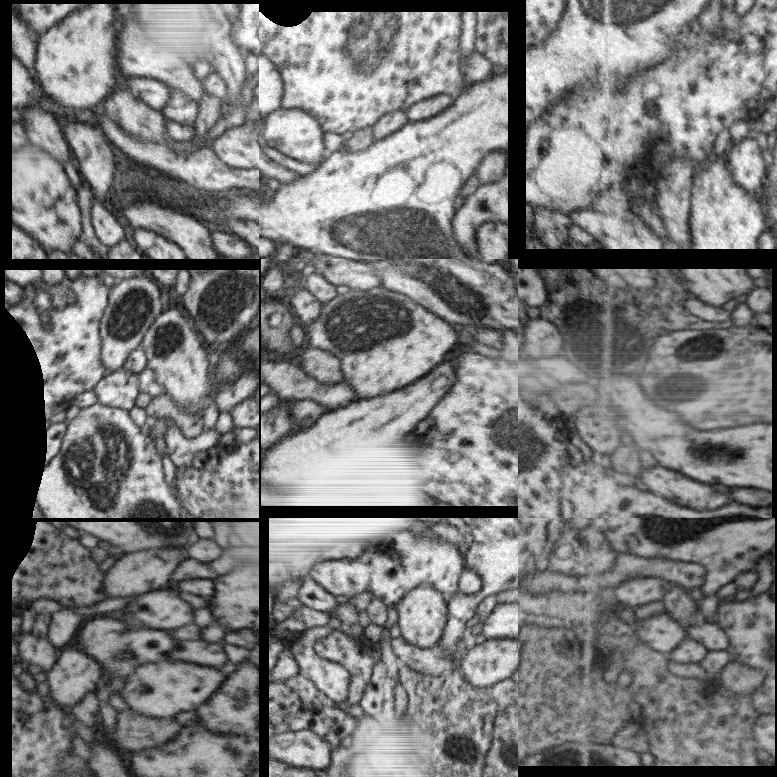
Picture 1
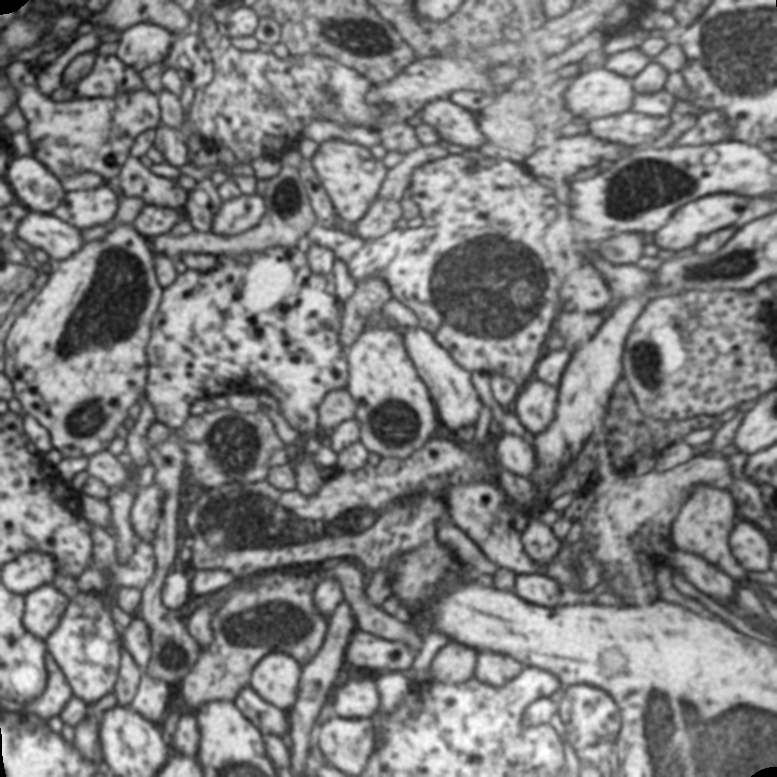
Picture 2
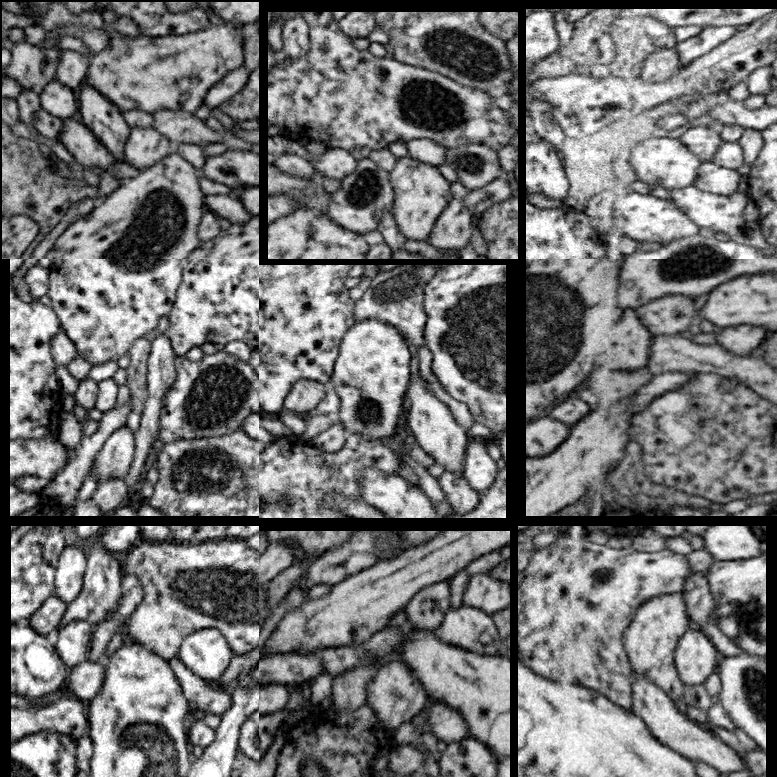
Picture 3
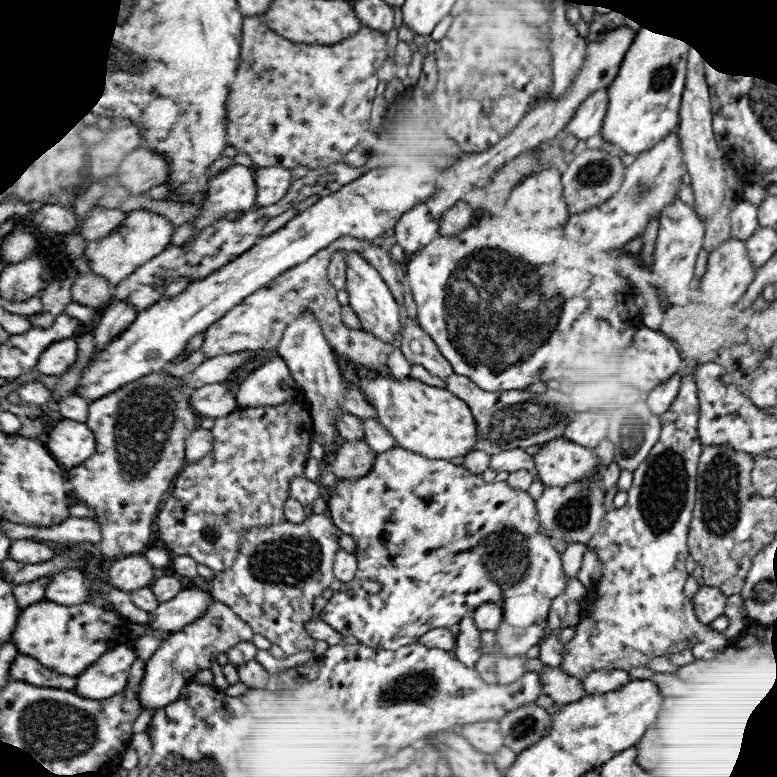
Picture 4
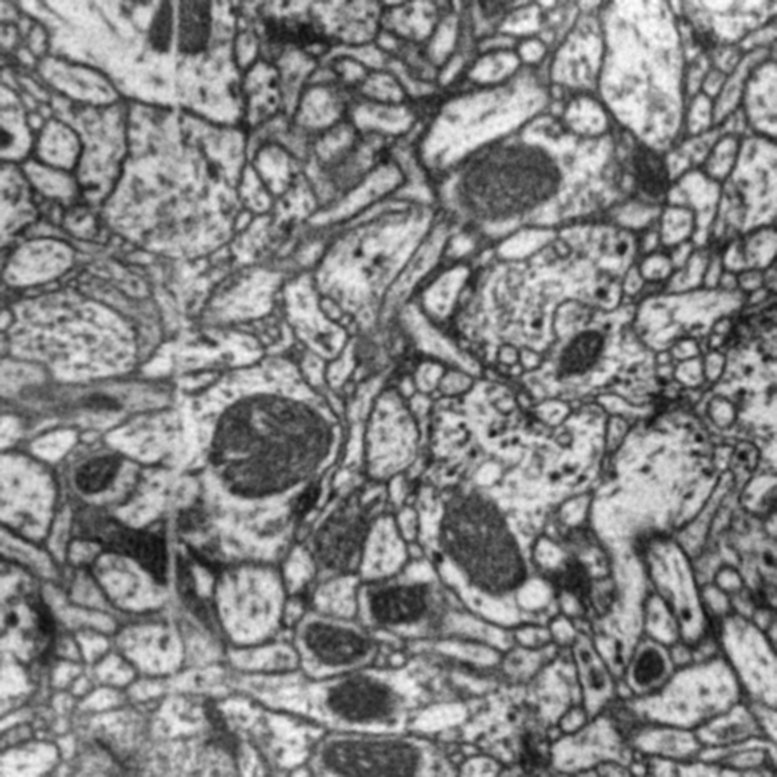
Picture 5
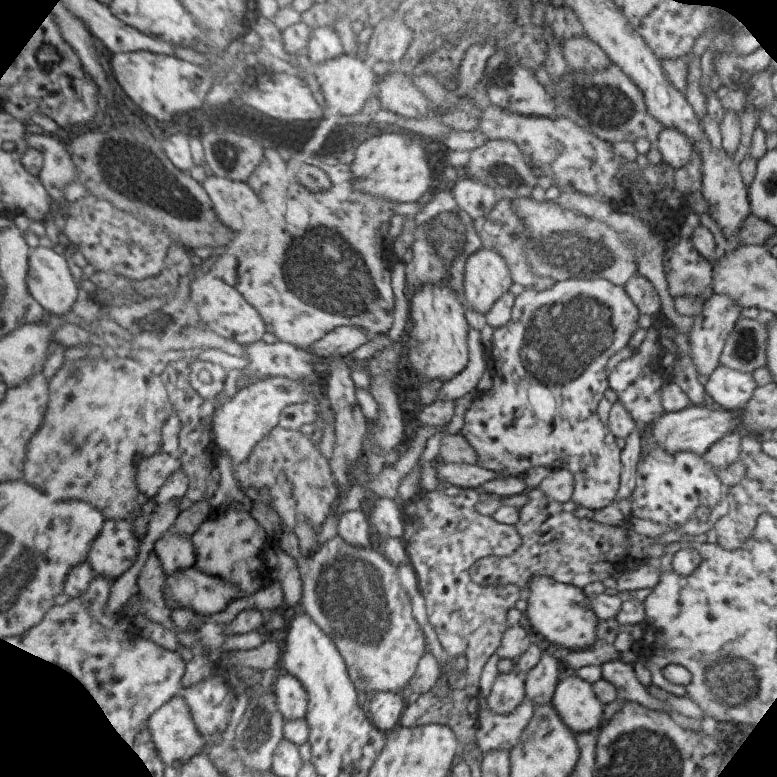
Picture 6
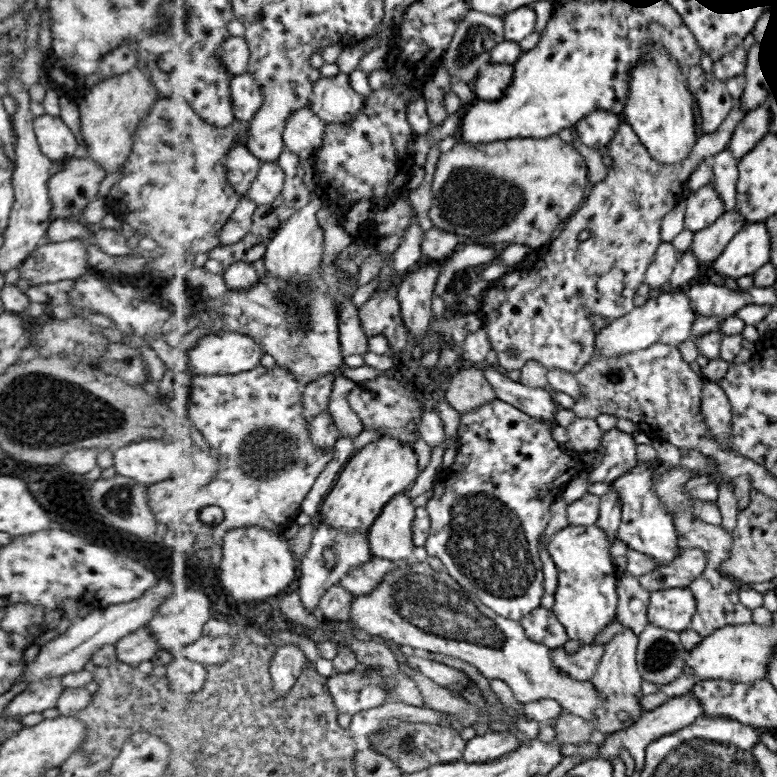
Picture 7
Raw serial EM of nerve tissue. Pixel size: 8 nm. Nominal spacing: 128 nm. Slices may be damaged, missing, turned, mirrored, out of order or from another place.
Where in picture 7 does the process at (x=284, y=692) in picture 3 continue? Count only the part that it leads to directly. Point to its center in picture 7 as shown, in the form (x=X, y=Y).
(x=493, y=83)

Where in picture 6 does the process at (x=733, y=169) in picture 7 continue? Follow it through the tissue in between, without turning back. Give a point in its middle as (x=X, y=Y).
(x=494, y=731)

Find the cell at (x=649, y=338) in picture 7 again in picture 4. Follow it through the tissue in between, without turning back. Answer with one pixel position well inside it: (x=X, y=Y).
(x=178, y=660)

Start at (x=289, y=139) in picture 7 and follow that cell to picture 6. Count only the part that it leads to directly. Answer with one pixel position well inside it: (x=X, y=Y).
(x=175, y=551)

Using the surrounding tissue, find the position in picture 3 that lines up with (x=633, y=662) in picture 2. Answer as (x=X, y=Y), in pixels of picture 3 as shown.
(x=533, y=733)

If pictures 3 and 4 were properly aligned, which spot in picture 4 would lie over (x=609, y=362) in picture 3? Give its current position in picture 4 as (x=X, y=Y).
(x=509, y=213)

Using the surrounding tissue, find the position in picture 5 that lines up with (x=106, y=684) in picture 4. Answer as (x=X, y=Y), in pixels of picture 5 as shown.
(x=770, y=252)

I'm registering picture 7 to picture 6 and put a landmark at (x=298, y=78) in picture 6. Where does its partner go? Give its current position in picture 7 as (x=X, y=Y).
(x=124, y=610)

